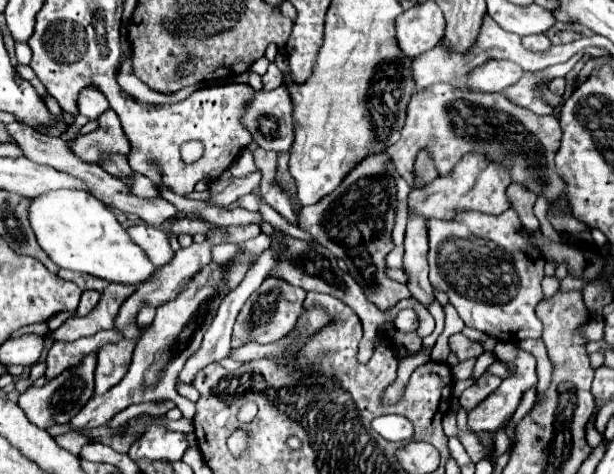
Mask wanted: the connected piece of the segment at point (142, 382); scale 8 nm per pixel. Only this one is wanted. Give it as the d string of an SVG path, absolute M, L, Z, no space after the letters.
M262 233L256 239L238 243L240 253L224 267L214 261L208 263L206 267L202 267L202 271L198 271L198 275L194 275L194 279L190 279L186 289L182 289L176 299L172 299L156 309L156 319L154 319L150 331L142 333L142 337L138 339L130 369L124 375L124 379L120 383L116 383L112 389L108 389L106 393L94 395L80 409L80 413L70 421L70 425L76 429L100 427L100 425L106 425L116 413L124 411L128 405L144 403L144 401L168 401L168 399L176 401L176 405L192 421L194 403L186 401L186 405L184 405L184 399L176 391L176 377L178 377L180 369L184 367L186 359L200 347L202 337L218 311L218 303L222 303L222 299L228 295L228 291L238 287L238 281L242 281L242 275L246 275L246 267L250 267L250 263L254 263L254 259L258 259L258 255L262 255L262 251L266 251L268 247L270 247L270 239Z

